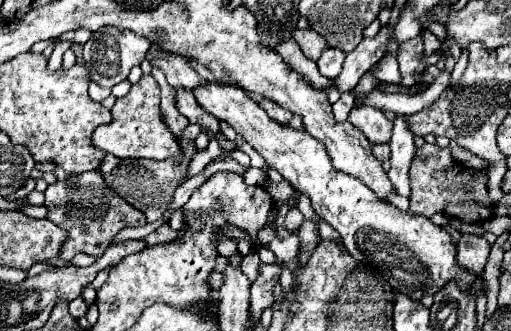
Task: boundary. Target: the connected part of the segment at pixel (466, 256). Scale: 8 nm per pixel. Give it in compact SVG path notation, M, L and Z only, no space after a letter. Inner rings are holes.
M462 234L462 238L458 240L458 264L476 274L484 270L488 254L490 254L490 244L482 236Z

